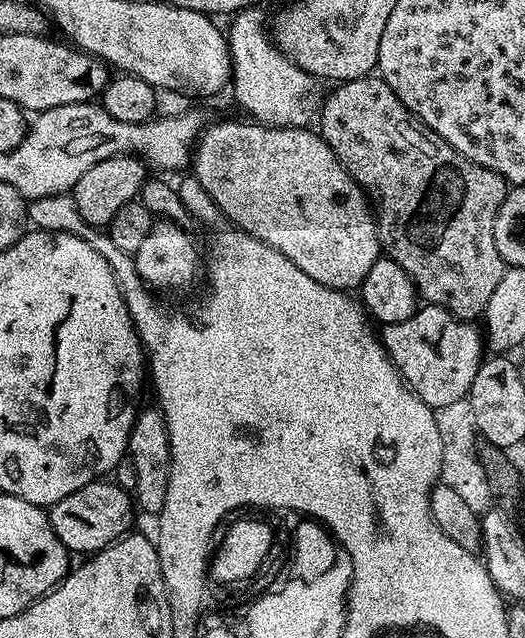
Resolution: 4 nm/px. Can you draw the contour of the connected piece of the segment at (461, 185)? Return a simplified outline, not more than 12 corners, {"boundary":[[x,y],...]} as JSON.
{"boundary":[[380,77],[319,134],[365,192],[382,252],[473,321],[507,268],[505,178]]}

